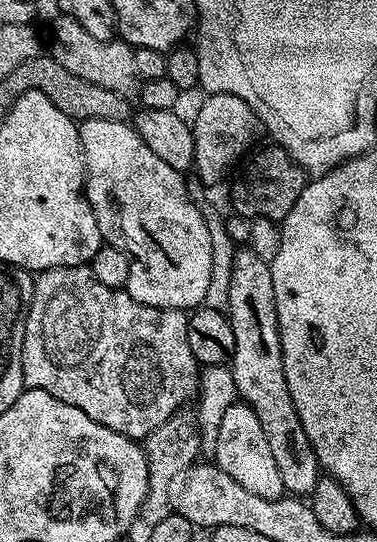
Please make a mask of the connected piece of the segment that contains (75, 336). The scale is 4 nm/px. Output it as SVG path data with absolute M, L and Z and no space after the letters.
M90 266L54 267L38 272L31 308L25 321L21 365L23 385L36 387L133 440L141 441L157 425L196 398L201 365L189 349L188 316L168 307L138 303L126 289L106 287L93 277Z

